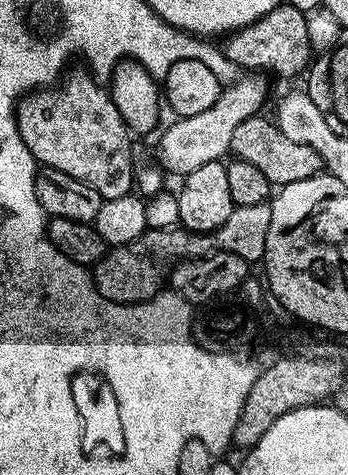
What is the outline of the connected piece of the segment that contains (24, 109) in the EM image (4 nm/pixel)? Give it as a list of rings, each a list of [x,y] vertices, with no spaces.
[[[71,70],[56,89],[39,89],[23,95],[16,108],[18,132],[24,137],[24,145],[28,145],[35,163],[60,169],[60,173],[92,185],[102,200],[119,199],[136,187],[136,158],[130,144],[132,132],[113,104],[109,90],[103,84],[101,87],[98,84],[101,82],[89,70],[81,70]]]

